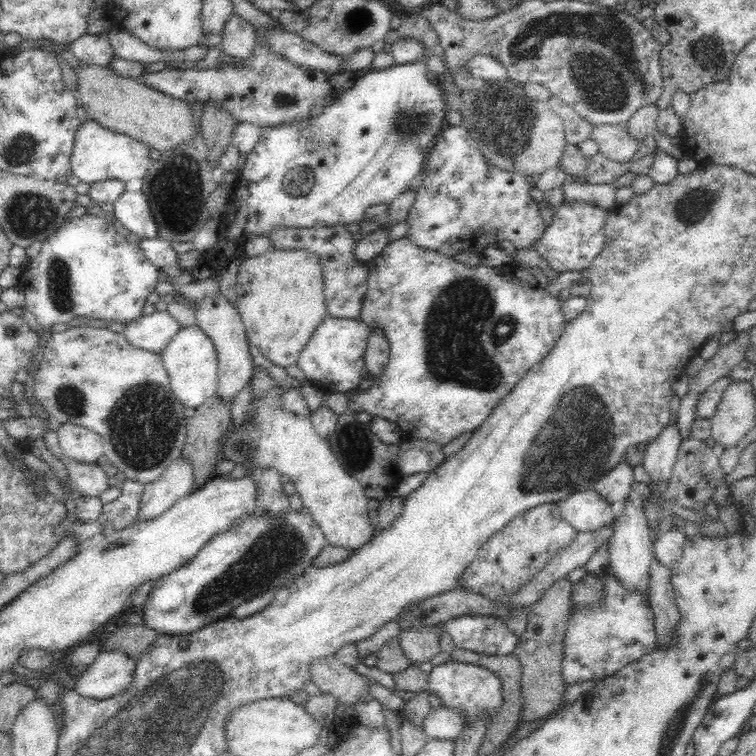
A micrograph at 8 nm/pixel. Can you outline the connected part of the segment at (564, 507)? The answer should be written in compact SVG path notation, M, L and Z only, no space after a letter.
M593 488L576 491L557 501L561 515L577 531L592 531L615 522L614 510Z

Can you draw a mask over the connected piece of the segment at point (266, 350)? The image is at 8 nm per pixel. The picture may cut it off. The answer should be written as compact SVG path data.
M270 247L259 256L242 255L239 266L236 305L249 344L257 346L270 363L281 367L296 365L299 350L327 316L320 257L308 249Z

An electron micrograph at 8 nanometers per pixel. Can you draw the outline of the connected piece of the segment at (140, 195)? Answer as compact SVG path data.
M124 191L121 196L113 203L115 218L120 221L120 224L127 228L134 239L153 239L158 238L158 227L154 221L150 206L143 191L130 192Z

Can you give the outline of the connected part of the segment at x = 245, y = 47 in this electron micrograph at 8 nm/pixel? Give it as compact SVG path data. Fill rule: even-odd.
M234 12L224 23L219 35L221 36L219 48L236 60L249 57L257 40L256 29Z

